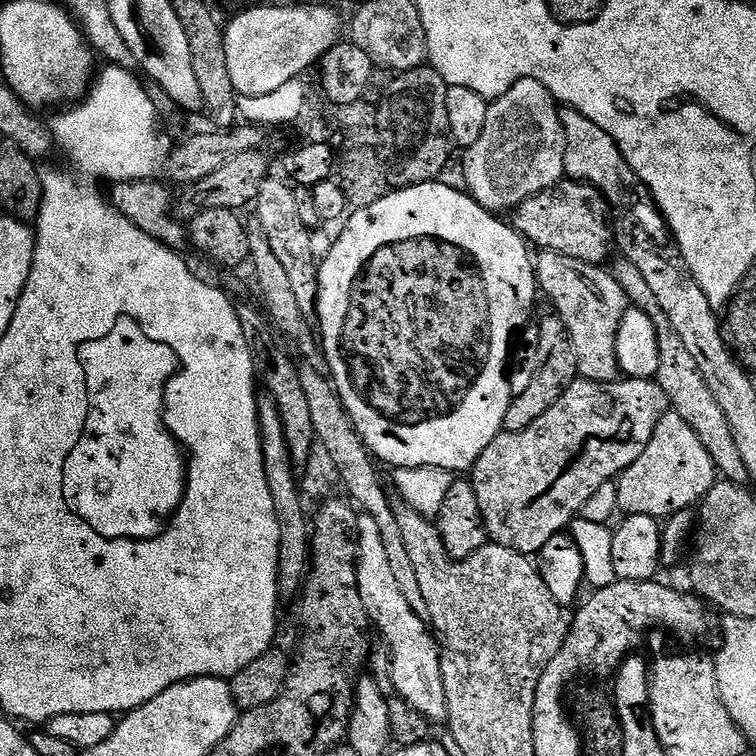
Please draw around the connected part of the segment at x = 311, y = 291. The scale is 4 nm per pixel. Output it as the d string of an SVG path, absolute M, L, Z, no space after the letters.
M269 178L262 182L254 201L256 208L255 223L262 226L262 234L266 236L266 242L270 244L270 250L274 250L278 263L286 270L286 275L292 285L298 301L298 307L305 318L315 317L316 299L318 298L318 262L310 250L310 230L302 226L302 218L294 203L294 191L287 188L283 179Z

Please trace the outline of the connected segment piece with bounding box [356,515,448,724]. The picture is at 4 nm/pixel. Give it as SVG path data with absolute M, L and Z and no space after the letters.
M361 515L357 521L357 560L356 573L358 574L359 594L362 596L363 608L367 611L369 623L376 628L382 640L388 648L388 676L395 695L414 711L421 714L431 723L443 723L448 717L448 708L445 706L444 683L441 680L439 647L433 633L429 630L423 617L406 601L402 590L395 581L394 573L391 571L390 562L387 561L386 550L382 547L382 538L378 533L378 526L369 516Z

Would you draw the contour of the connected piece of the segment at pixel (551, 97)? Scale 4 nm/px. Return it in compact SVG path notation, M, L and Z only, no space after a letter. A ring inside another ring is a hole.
M517 78L506 94L489 103L486 126L482 126L478 142L474 142L474 146L463 153L464 180L468 183L466 191L476 203L493 214L511 213L522 202L526 202L526 198L547 188L555 188L565 179L564 127L560 124L558 101L552 91L542 86L539 78L531 79Z

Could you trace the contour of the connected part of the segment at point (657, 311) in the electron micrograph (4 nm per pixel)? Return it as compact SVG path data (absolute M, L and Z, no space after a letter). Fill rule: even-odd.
M631 259L620 260L616 265L611 265L612 276L622 286L629 301L635 307L641 308L652 319L652 325L656 327L658 338L658 370L655 374L657 386L666 394L671 411L679 414L682 422L698 434L702 446L706 446L706 454L716 464L716 471L723 479L732 481L733 484L747 485L749 483L746 466L742 466L742 457L738 454L738 446L734 446L734 434L730 434L730 424L726 422L726 416L722 414L722 408L718 406L714 396L710 394L710 388L702 382L702 374L698 374L698 366L694 366L694 358L686 351L686 345L682 338L670 326L662 306L658 306L658 298L646 286L646 278L642 278L642 270Z

